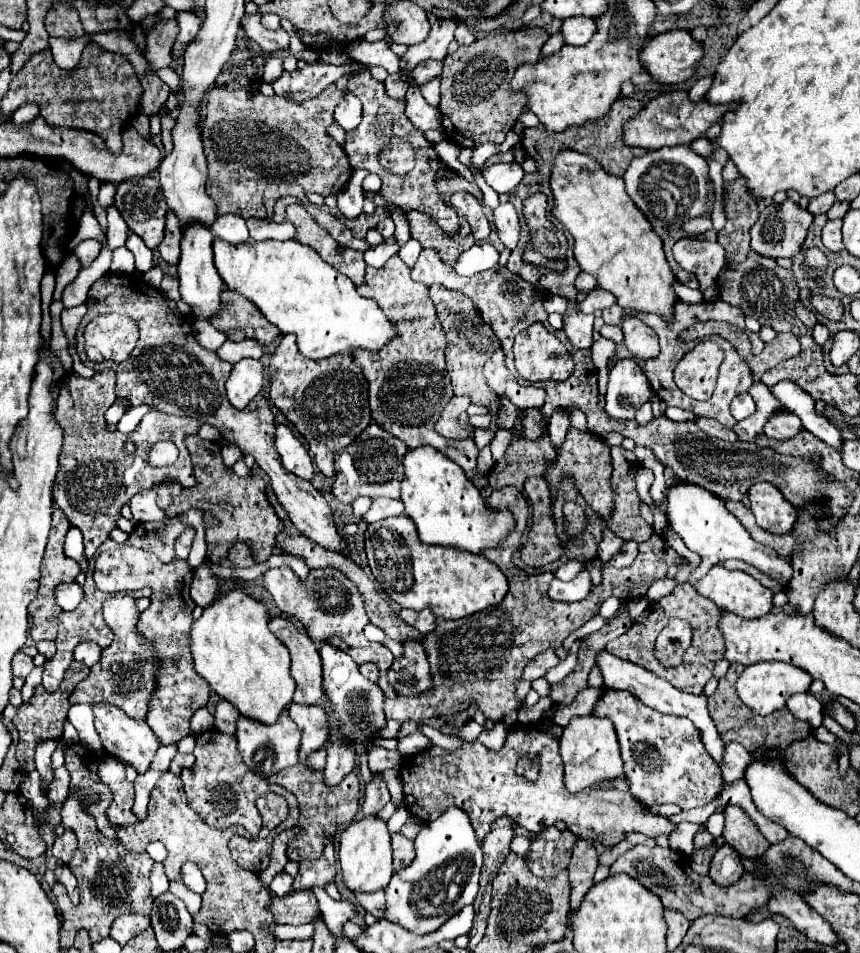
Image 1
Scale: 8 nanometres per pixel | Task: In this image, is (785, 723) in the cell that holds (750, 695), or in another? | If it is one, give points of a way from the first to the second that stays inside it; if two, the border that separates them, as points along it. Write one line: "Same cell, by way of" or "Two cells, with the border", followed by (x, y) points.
Two cells, with the border (743, 671), (737, 681), (736, 690), (741, 701), (749, 709), (755, 711), (756, 714), (765, 716), (786, 706)

